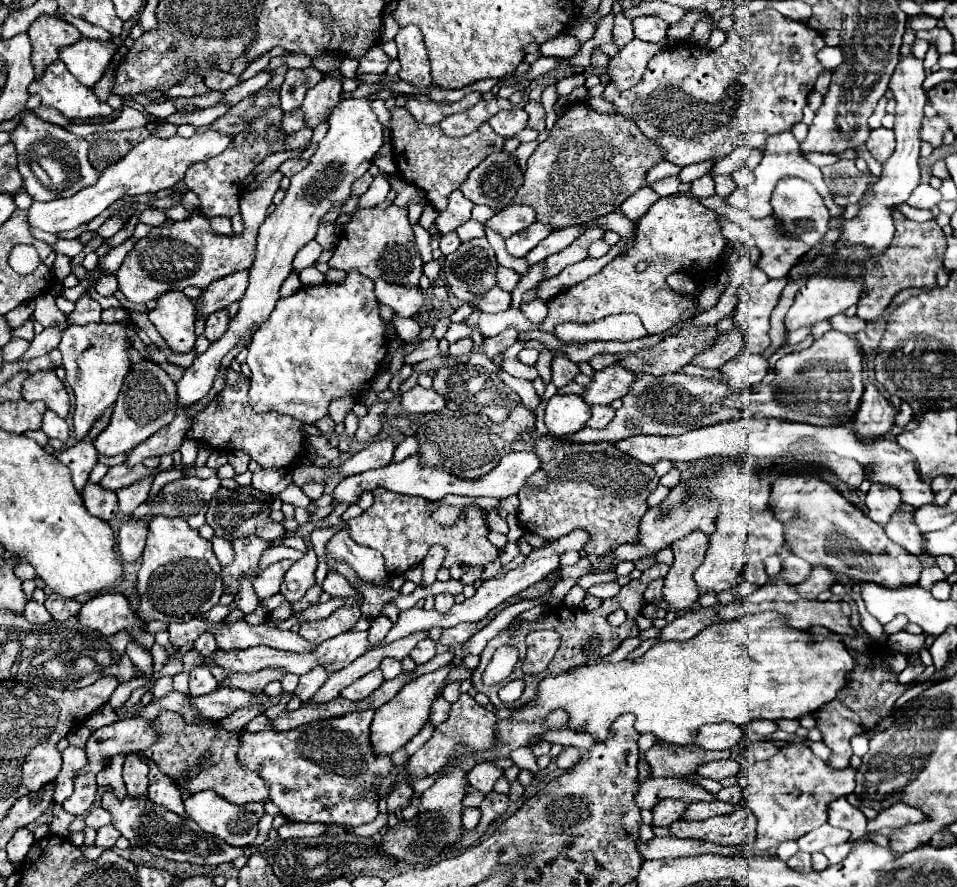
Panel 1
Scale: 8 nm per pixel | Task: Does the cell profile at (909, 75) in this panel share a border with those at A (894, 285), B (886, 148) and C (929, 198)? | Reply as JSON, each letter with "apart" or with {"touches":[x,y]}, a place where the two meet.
{"A":{"touches":[891,241]},"B":{"touches":[894,146]},"C":{"touches":[912,191]}}

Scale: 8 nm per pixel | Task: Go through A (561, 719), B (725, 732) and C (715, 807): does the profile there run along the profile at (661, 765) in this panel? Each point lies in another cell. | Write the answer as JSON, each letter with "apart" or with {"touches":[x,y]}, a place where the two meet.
{"A":"apart","B":{"touches":[707,749]},"C":"apart"}

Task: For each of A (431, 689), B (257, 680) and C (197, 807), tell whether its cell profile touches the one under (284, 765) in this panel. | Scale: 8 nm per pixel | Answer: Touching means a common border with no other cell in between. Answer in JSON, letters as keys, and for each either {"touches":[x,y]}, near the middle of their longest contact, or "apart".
{"A":{"touches":[369,740]},"B":"apart","C":"apart"}

